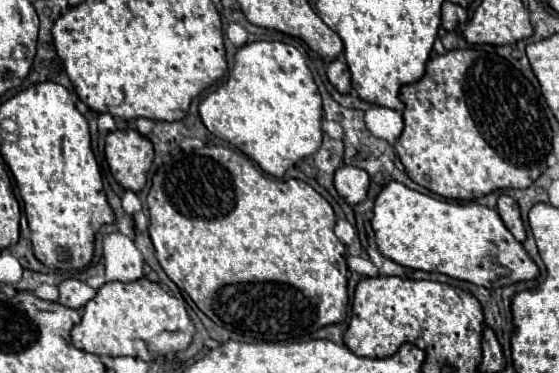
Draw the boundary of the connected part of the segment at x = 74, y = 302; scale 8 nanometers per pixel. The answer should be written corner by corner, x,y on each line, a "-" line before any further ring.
66,279
66,281
62,281
58,285
58,291
60,291
58,303
66,305
70,309
84,307
96,295
96,291
92,287
88,287
86,283
82,283
78,279

